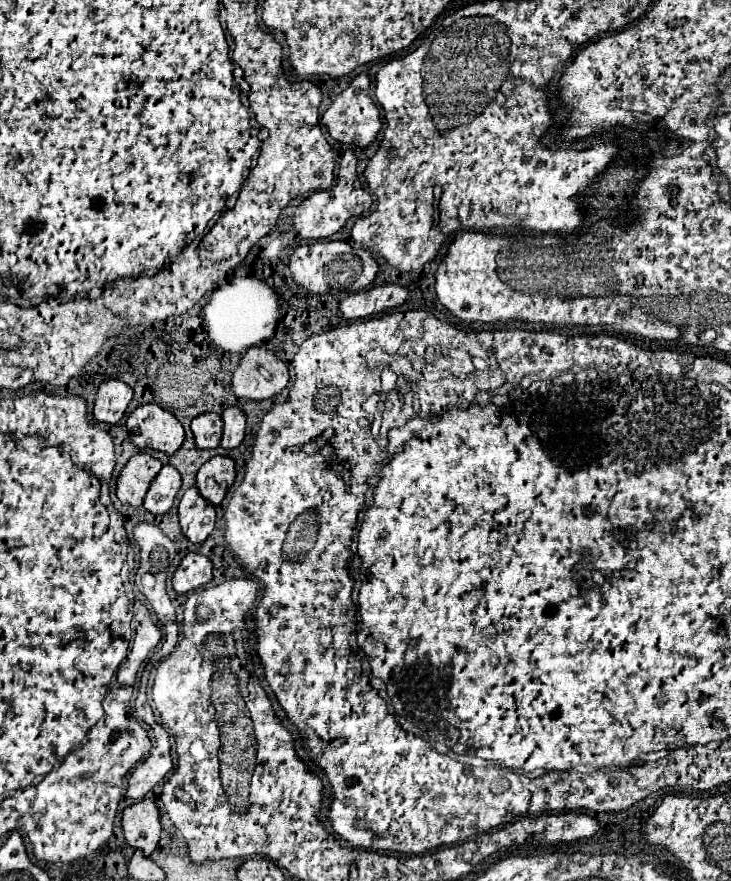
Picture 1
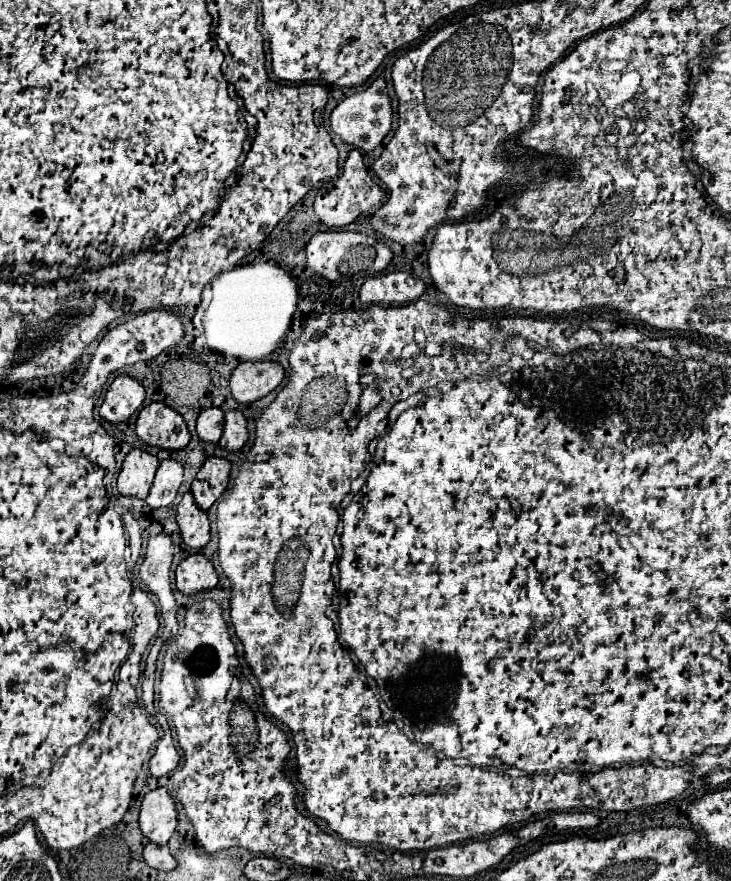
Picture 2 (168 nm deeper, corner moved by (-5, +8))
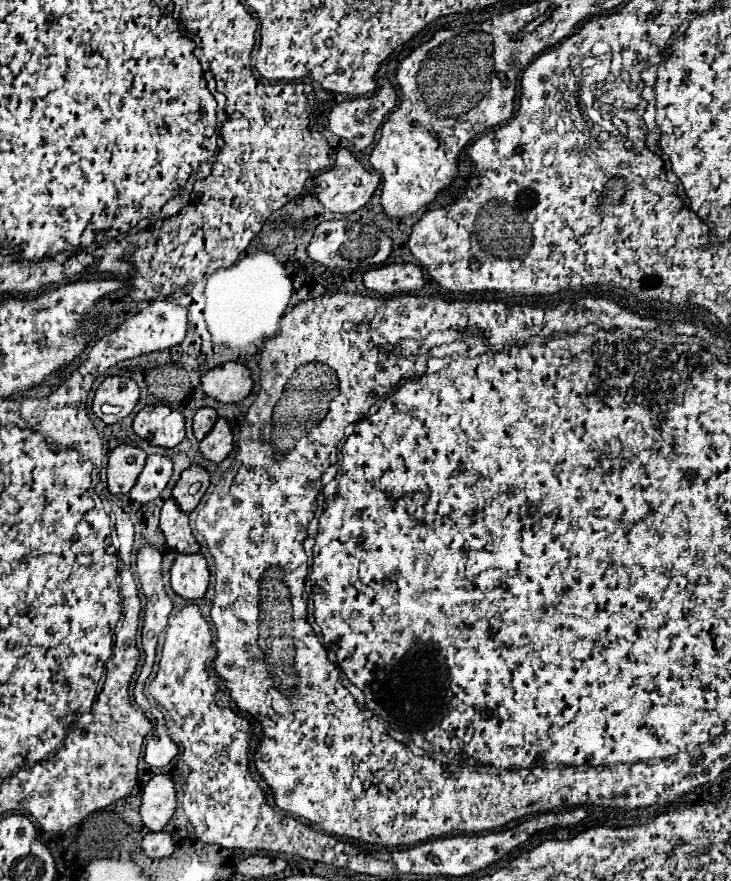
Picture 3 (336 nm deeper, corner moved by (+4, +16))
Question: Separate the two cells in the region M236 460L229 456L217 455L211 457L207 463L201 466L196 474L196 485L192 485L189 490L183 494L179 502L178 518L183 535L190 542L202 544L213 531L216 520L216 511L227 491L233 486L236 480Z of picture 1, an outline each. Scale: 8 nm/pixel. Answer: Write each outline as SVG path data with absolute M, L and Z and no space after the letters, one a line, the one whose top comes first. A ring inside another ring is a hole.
M229 456L211 457L196 474L199 492L219 508L236 480L236 460Z
M192 485L182 497L178 507L180 528L190 542L202 544L214 529L218 508L202 496L197 485Z

